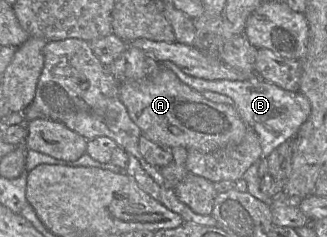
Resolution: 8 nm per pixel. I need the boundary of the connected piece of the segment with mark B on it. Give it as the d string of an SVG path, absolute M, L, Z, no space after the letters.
M169 61L163 62L162 66L165 66L168 70L172 71L182 83L197 92L213 91L226 95L232 99L233 106L238 114L248 127L252 128L257 133L261 146L260 158L247 169L243 174L242 179L247 183L248 193L258 200L270 204L273 199L269 198L260 190L261 180L258 174L260 163L278 146L291 140L299 127L307 120L311 112L311 105L308 99L299 91L292 92L282 89L274 84L259 79L256 75L254 75L254 78L245 81L224 79L206 80L185 74L179 67Z

